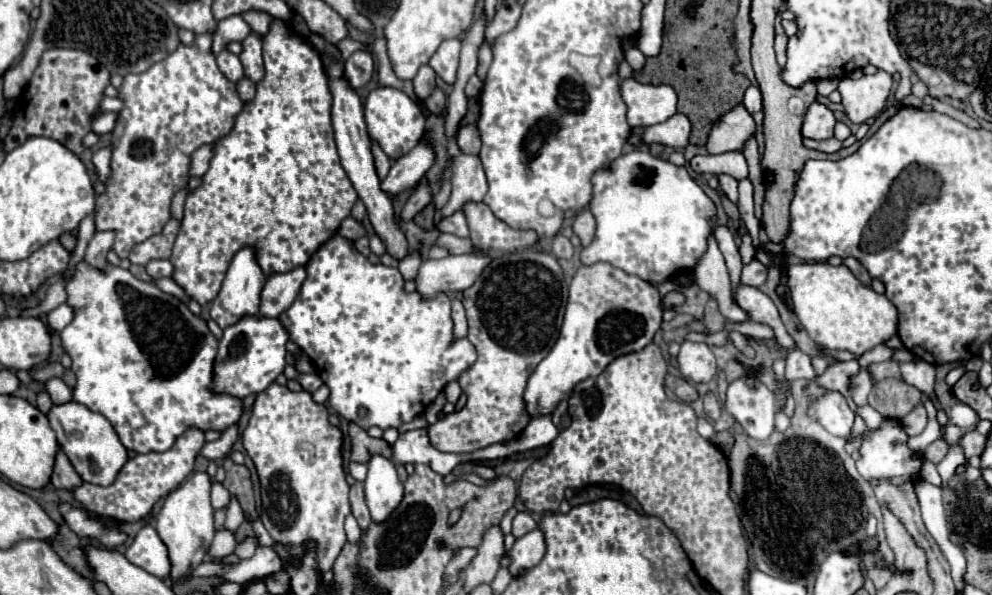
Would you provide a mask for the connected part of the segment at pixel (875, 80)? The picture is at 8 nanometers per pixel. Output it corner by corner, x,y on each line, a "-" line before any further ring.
885,71
875,75
863,75
861,79
845,77
839,81
839,93
843,97
843,107
847,117
861,125
875,119
887,105
887,97
893,87
893,77

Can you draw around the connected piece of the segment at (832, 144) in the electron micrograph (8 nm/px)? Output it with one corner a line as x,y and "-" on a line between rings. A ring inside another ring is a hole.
835,137
831,139
825,139
825,141
813,141
813,139
805,139
803,145
807,149
817,149
817,151
823,151
823,153
837,153
841,149
841,141
837,141

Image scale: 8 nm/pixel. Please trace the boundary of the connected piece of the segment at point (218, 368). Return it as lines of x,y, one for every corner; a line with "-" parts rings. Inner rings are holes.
243,317
239,323
227,327
219,341
219,351
213,367
213,393
227,393
243,399
251,393
265,391
285,367
285,343
289,335
277,319

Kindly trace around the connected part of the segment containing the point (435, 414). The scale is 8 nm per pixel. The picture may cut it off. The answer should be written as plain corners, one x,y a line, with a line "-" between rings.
441,393
441,395
429,405
429,409
427,409
427,423
429,423
429,425
433,425
433,423
439,419
439,413
441,413
443,405
445,405
445,397
443,397
443,393

